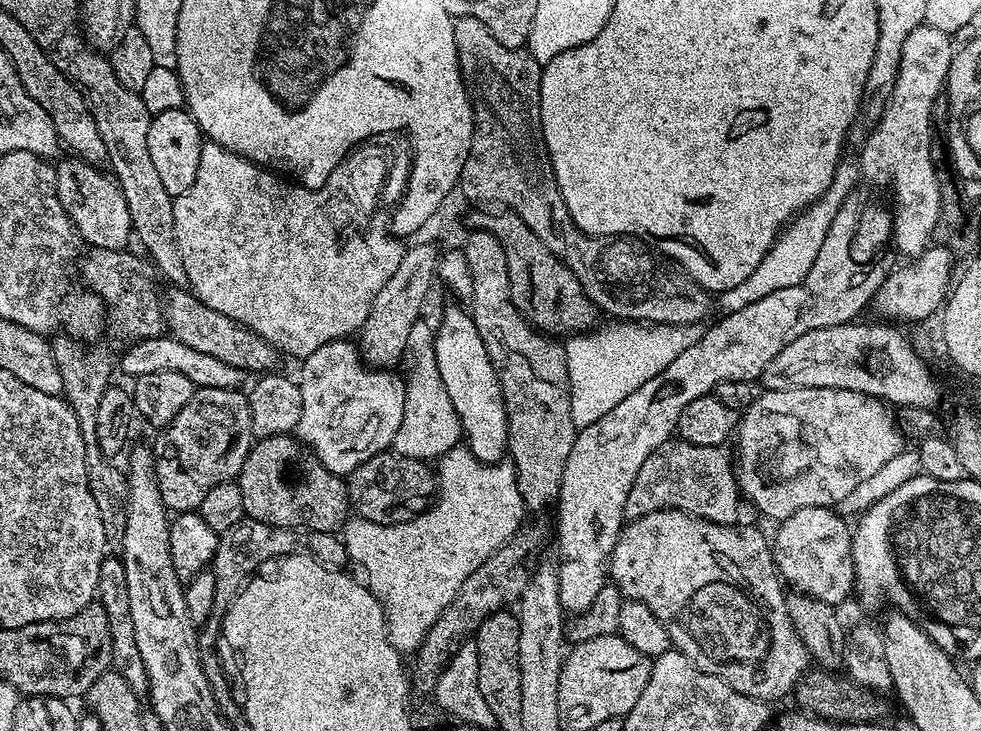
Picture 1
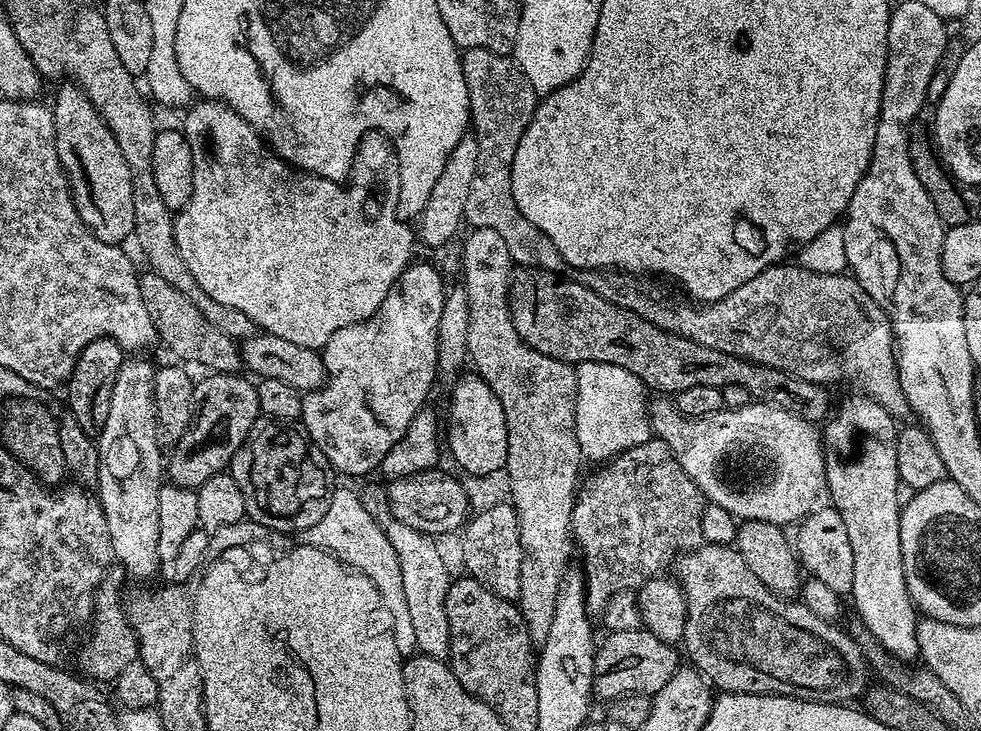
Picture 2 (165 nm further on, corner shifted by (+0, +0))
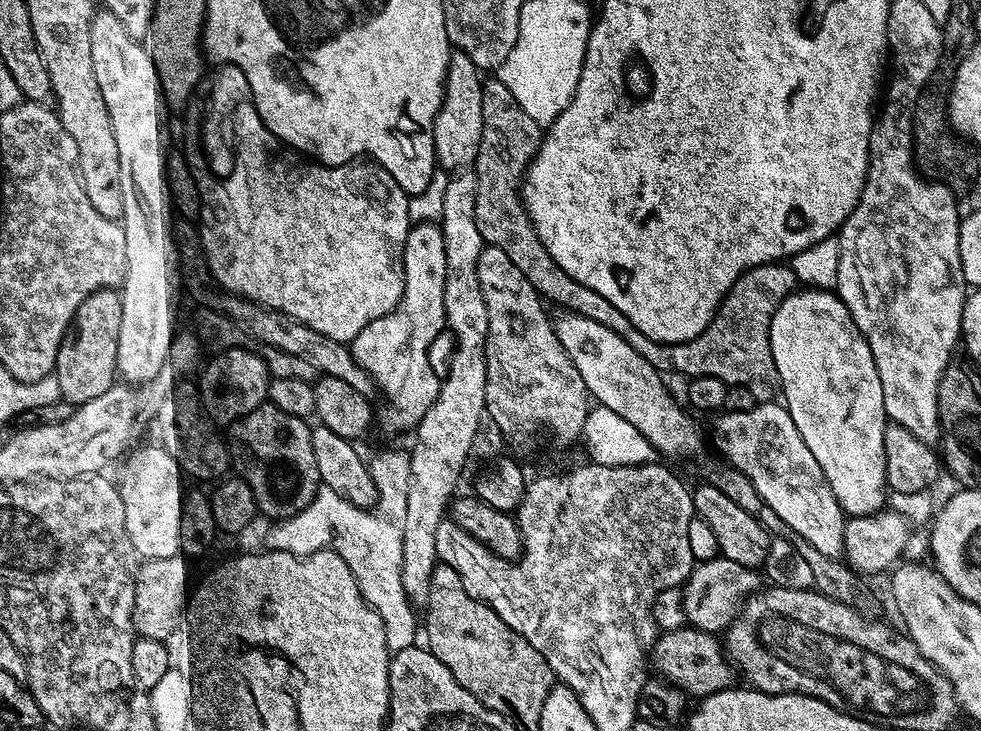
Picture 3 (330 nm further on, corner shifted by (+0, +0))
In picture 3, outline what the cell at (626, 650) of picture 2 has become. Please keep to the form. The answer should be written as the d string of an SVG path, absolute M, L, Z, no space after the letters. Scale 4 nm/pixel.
M685 626L665 632L657 639L650 653L650 664L669 684L676 685L689 697L703 698L718 694L733 687L734 669L722 647L721 641L711 632L703 632L691 626Z

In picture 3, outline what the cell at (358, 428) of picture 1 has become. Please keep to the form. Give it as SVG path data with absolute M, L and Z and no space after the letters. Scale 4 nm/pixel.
M439 223L416 224L408 229L404 247L404 289L398 306L390 314L370 322L350 342L352 356L372 375L373 385L384 391L388 399L389 412L384 420L388 424L401 424L408 430L415 429L420 419L434 406L438 398L441 377L432 369L432 360L428 357L428 347L445 331L444 295L446 294L446 242Z

